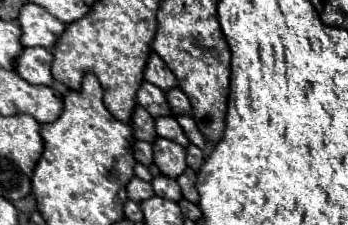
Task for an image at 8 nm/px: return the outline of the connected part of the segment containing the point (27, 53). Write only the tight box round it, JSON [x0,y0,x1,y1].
[16,48,54,86]

